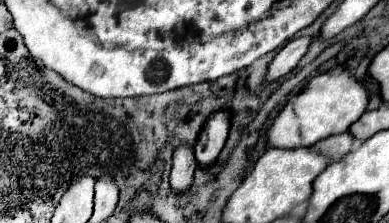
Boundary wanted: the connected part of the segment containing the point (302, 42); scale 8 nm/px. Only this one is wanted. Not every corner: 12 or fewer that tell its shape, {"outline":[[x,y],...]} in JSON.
{"outline":[[293,38],[273,58],[265,84],[287,76],[307,52],[311,38]]}

